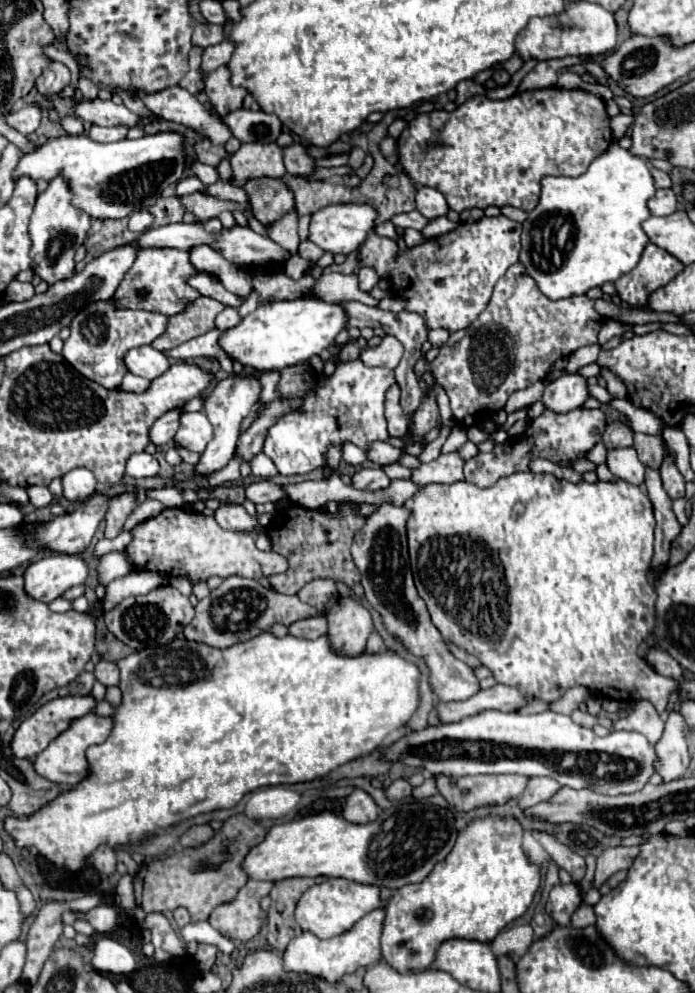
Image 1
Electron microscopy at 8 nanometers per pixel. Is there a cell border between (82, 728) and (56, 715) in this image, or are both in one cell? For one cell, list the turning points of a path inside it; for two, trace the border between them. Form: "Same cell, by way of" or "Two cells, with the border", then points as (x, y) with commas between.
Two cells, with the border (33, 760), (60, 733), (66, 731), (76, 719), (81, 719), (84, 715), (95, 713)

